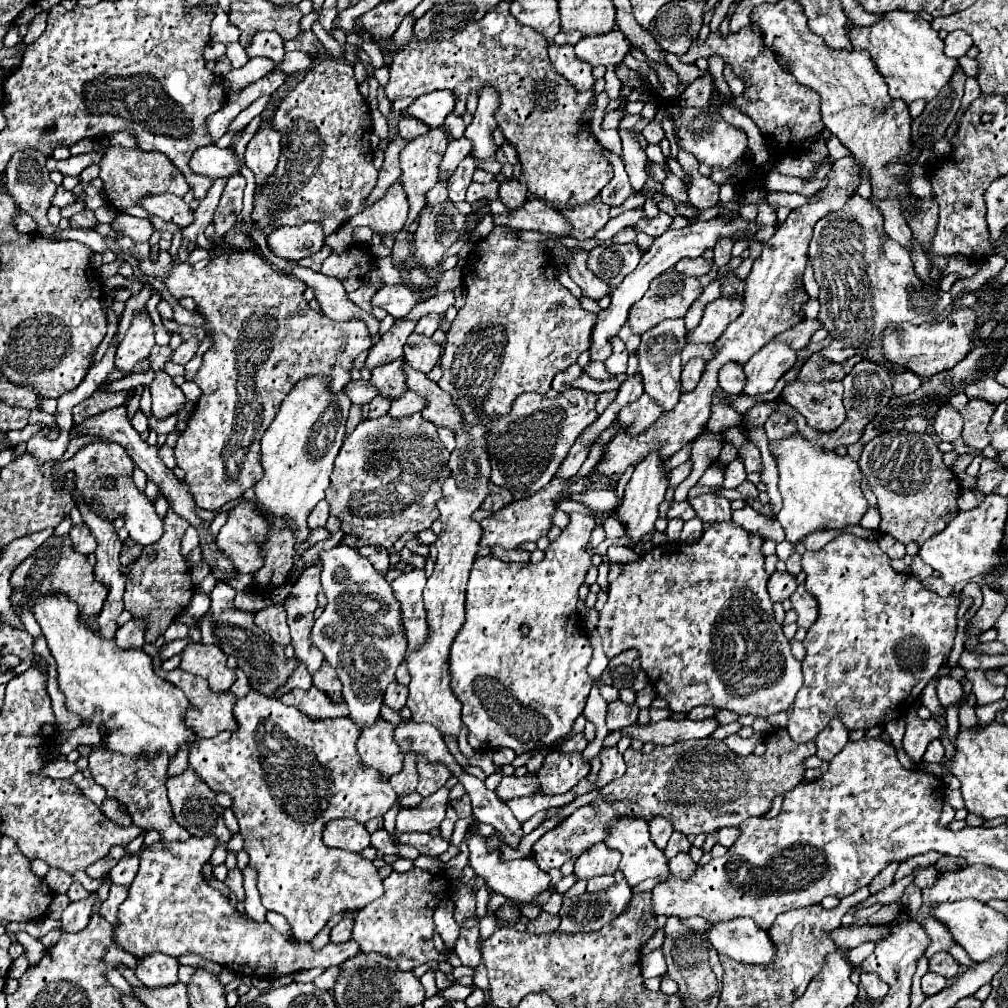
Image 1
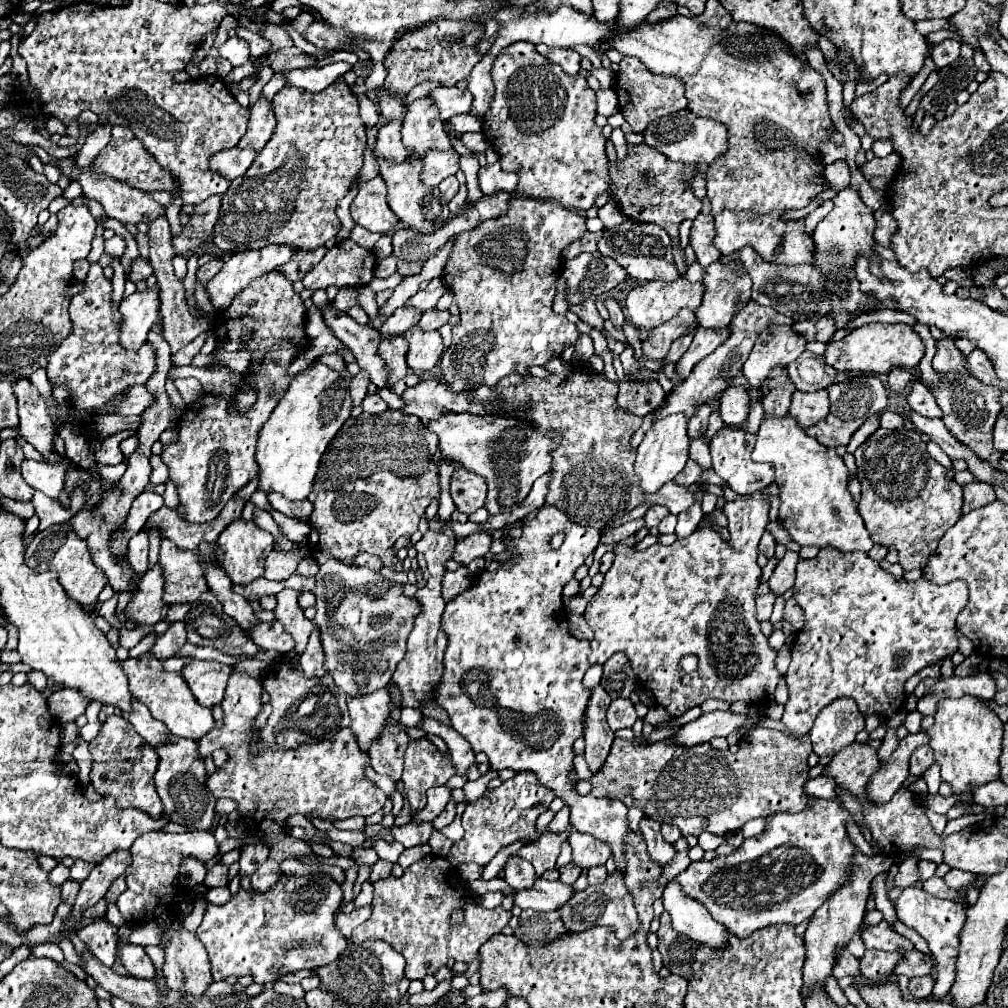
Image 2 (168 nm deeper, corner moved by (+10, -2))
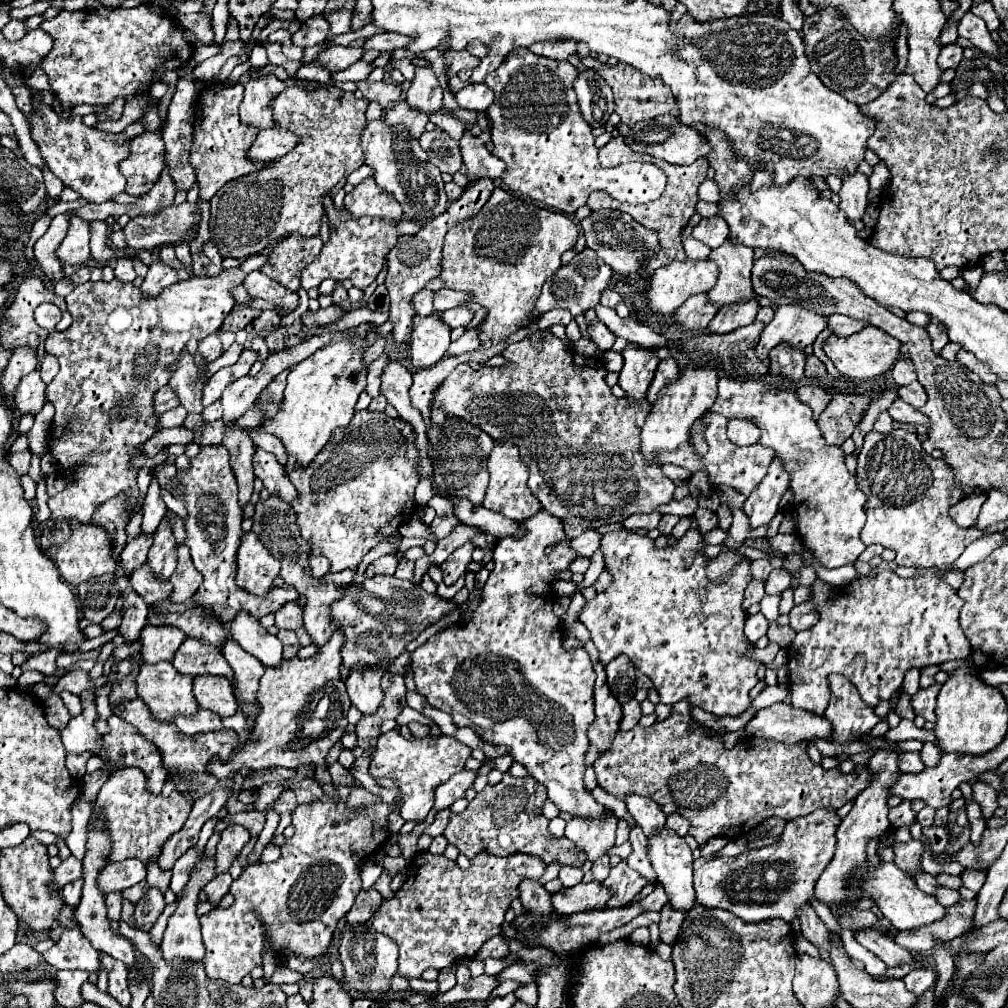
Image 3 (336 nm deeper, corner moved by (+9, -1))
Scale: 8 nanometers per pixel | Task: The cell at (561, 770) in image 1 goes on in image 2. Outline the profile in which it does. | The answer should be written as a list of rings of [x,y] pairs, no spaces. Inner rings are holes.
[[[517,772],[515,778],[503,782],[495,790],[487,790],[483,798],[467,804],[463,812],[463,828],[465,836],[461,842],[453,844],[447,860],[453,866],[459,866],[463,862],[475,862],[479,866],[485,866],[501,848],[509,846],[515,840],[527,840],[533,842],[539,838],[539,832],[535,830],[535,820],[541,812],[545,812],[555,798],[553,790],[545,790],[541,782],[537,782],[535,774],[529,772]]]

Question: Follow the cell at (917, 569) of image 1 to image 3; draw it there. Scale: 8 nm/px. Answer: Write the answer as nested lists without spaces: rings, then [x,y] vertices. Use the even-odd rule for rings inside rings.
[[[894,429],[894,431],[888,433],[888,435],[882,435],[882,433],[876,433],[876,431],[870,431],[870,433],[866,435],[866,439],[864,439],[864,447],[862,447],[860,455],[858,455],[856,481],[858,481],[860,491],[864,491],[866,497],[868,497],[868,501],[866,501],[866,505],[864,505],[864,511],[866,511],[868,521],[866,521],[866,525],[864,525],[862,533],[860,533],[864,545],[882,545],[882,547],[886,547],[886,549],[892,549],[892,551],[896,553],[894,561],[896,561],[900,567],[940,567],[940,565],[950,565],[950,563],[954,563],[954,561],[962,555],[962,549],[966,549],[968,543],[972,543],[976,537],[986,536],[982,531],[978,531],[978,529],[962,529],[962,527],[954,525],[954,521],[950,519],[948,511],[950,511],[952,505],[956,505],[956,503],[964,497],[964,493],[954,485],[954,475],[950,473],[950,469],[946,467],[946,463],[944,463],[942,459],[934,459],[934,457],[930,457],[930,455],[922,449],[922,443],[918,441],[916,433],[912,433],[912,431],[908,431],[908,429]]]

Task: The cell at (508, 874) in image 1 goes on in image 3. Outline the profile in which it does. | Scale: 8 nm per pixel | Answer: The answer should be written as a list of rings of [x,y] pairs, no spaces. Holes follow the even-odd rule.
[[[590,881],[590,883],[578,883],[576,887],[570,889],[562,889],[560,893],[552,895],[552,903],[554,909],[560,915],[570,915],[570,913],[584,913],[590,909],[606,909],[610,899],[610,891],[598,883],[598,881]]]

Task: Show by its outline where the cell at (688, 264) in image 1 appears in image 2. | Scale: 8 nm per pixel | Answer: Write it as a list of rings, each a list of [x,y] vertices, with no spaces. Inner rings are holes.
[[[625,220],[623,224],[615,228],[605,228],[603,238],[599,240],[599,252],[605,256],[611,256],[617,260],[629,276],[649,282],[649,280],[663,280],[663,282],[673,282],[681,278],[677,264],[673,260],[673,248],[671,248],[671,238],[669,234],[657,226],[657,224],[645,224],[645,222],[635,222],[635,220]]]

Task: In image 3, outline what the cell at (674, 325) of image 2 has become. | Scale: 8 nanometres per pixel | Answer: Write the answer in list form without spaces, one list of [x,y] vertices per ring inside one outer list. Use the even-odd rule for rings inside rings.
[[[706,293],[700,295],[692,295],[678,311],[676,311],[676,323],[682,329],[704,329],[714,315],[718,313],[718,309],[714,309],[714,305],[710,305],[710,301],[706,301]]]

